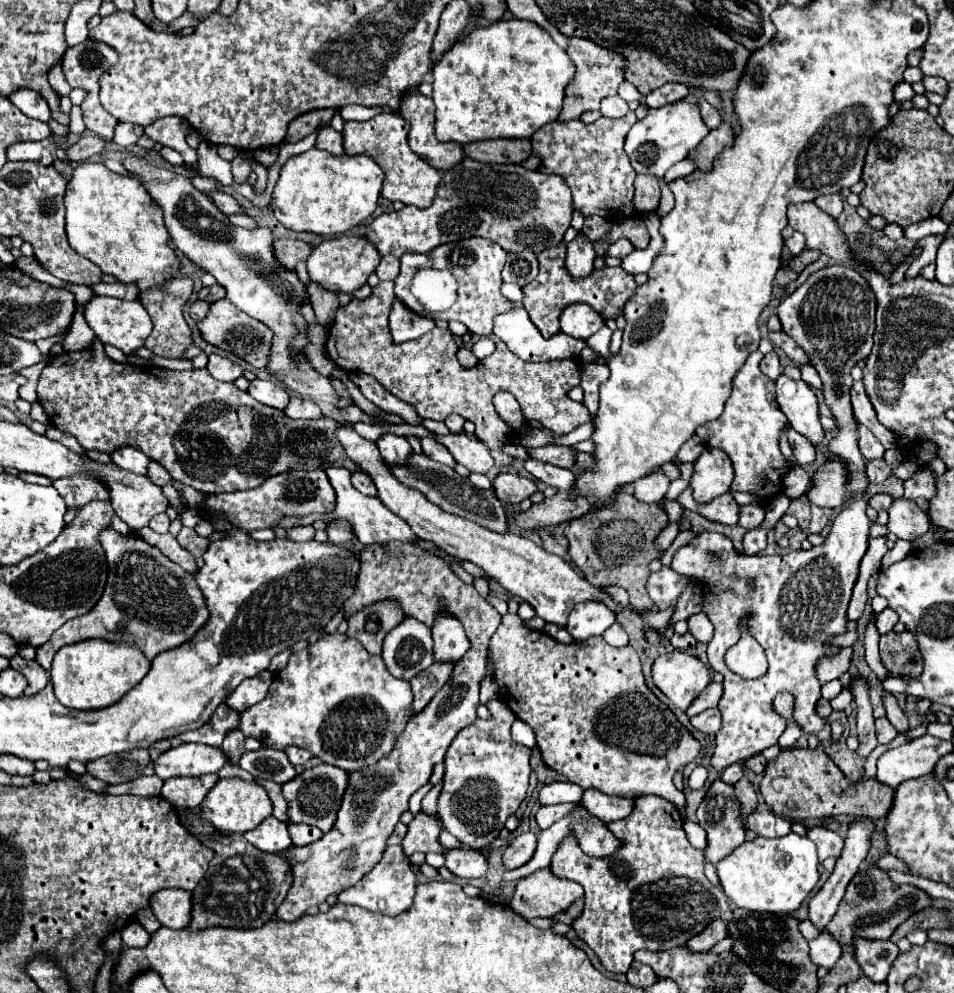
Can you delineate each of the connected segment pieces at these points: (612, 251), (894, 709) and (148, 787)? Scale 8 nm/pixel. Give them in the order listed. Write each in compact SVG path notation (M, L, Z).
M621 238L621 240L617 240L615 244L611 244L609 246L609 250L607 250L607 256L613 256L613 258L625 258L629 252L633 252L635 248L633 248L633 244L629 242L629 240L625 240L625 238Z
M883 690L883 706L885 706L885 712L887 712L889 722L891 722L899 732L905 732L905 730L907 730L907 716L905 716L905 712L899 708L897 698L895 698L891 692L887 692L887 690Z
M153 774L153 776L139 776L137 780L125 782L125 784L117 784L117 786L109 786L107 794L137 794L137 796L155 796L161 794L161 786L163 780Z

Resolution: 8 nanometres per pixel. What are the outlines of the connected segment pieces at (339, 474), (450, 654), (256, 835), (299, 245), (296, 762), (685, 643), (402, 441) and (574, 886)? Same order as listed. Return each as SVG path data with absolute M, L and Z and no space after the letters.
M331 466L325 470L327 476L329 476L329 482L333 484L335 488L335 494L337 494L337 506L335 510L329 515L320 515L312 513L304 517L287 517L278 522L278 526L284 529L289 529L297 526L312 525L317 520L329 522L333 518L347 518L351 524L353 524L353 530L355 530L355 536L361 544L371 544L371 542L391 542L391 540L399 540L399 542L409 542L409 544L415 544L419 538L417 534L413 534L413 530L409 528L409 524L399 518L397 514L393 514L389 508L383 506L383 502L379 498L369 498L365 494L361 494L359 490L355 490L349 482L351 478L351 472L341 468L341 466Z
M437 614L433 626L433 660L457 662L469 648L469 640L457 618L449 614Z
M273 816L265 818L265 822L261 822L261 828L257 826L257 830L243 834L243 838L263 852L277 852L279 854L291 846L287 824L279 822Z
M277 238L273 240L273 254L277 254L277 262L281 262L281 266L289 266L289 270L295 270L297 262L305 260L305 256L311 254L311 246L303 240Z
M289 746L289 748L285 748L285 752L287 752L287 756L289 756L293 766L303 766L307 760L313 758L313 754L309 754L307 750L297 748L297 746Z
M685 632L685 634L673 634L673 638L671 638L671 644L677 648L677 650L693 650L695 648L695 644L697 644L697 640L693 638L693 634L691 632Z
M383 434L375 444L377 444L381 456L389 464L403 464L407 460L407 456L411 454L411 446L409 446L407 438L397 436L397 434Z
M547 866L517 882L515 896L509 906L519 916L531 920L537 916L555 916L565 912L583 894L585 892L579 882L557 878Z

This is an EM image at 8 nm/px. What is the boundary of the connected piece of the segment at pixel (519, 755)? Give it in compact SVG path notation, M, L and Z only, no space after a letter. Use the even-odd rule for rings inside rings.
M497 698L487 702L487 708L491 712L489 720L473 722L473 726L467 726L457 734L457 738L451 742L447 754L445 754L445 776L443 776L443 788L439 796L439 818L443 820L445 828L463 844L469 848L483 848L491 844L499 832L505 826L505 820L517 812L519 804L523 802L527 788L529 788L529 748L517 744L511 738L511 724L515 720L515 714Z

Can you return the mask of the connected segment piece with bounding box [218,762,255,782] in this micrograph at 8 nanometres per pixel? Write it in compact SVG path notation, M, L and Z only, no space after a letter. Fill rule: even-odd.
M229 762L219 770L218 776L219 778L239 777L245 781L255 782L254 777L249 772L242 769L240 766L233 765Z

